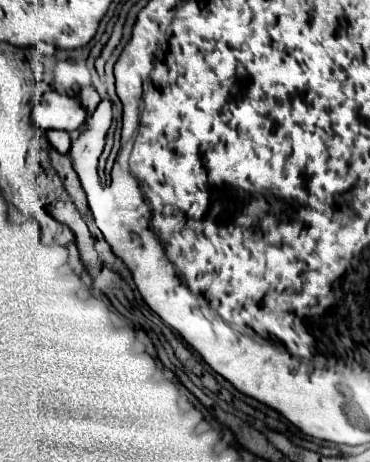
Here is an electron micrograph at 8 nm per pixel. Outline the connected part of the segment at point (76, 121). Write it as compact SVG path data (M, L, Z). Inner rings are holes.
M54 90L46 92L34 106L32 122L40 130L80 130L86 122L86 110L70 96Z

